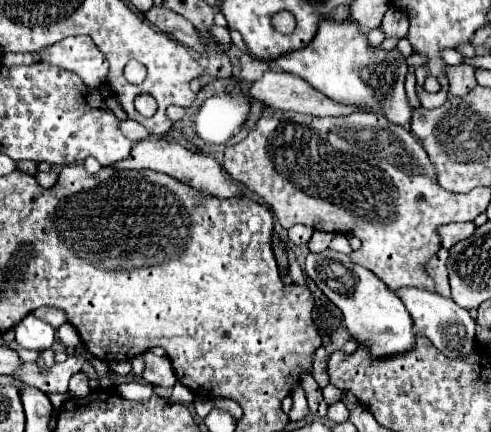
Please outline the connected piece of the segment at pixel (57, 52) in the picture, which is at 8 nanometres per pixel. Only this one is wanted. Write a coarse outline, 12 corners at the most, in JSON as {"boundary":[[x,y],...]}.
{"boundary":[[90,36],[44,48],[42,62],[78,74],[90,88],[106,82],[106,56]]}

